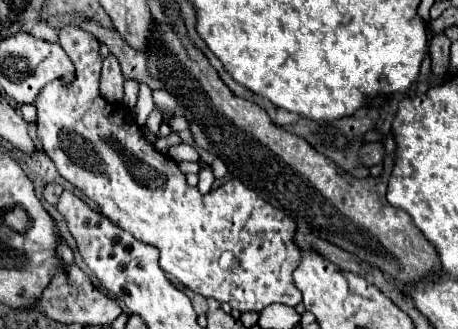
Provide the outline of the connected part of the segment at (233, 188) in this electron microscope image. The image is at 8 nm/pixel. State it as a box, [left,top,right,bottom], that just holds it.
[33,24,299,312]

